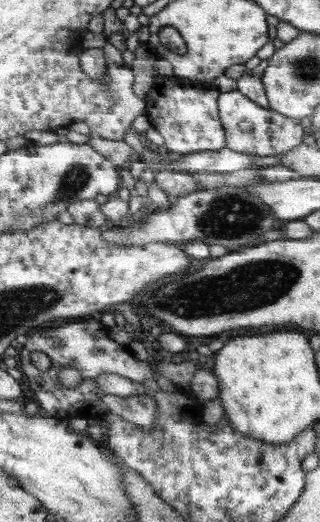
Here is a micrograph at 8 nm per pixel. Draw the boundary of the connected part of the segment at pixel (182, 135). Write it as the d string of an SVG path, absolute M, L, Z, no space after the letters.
M157 75L156 85L148 91L146 97L146 116L151 126L164 138L163 151L176 156L205 151L221 151L223 148L227 148L226 131L220 117L219 96L218 89L208 84Z

